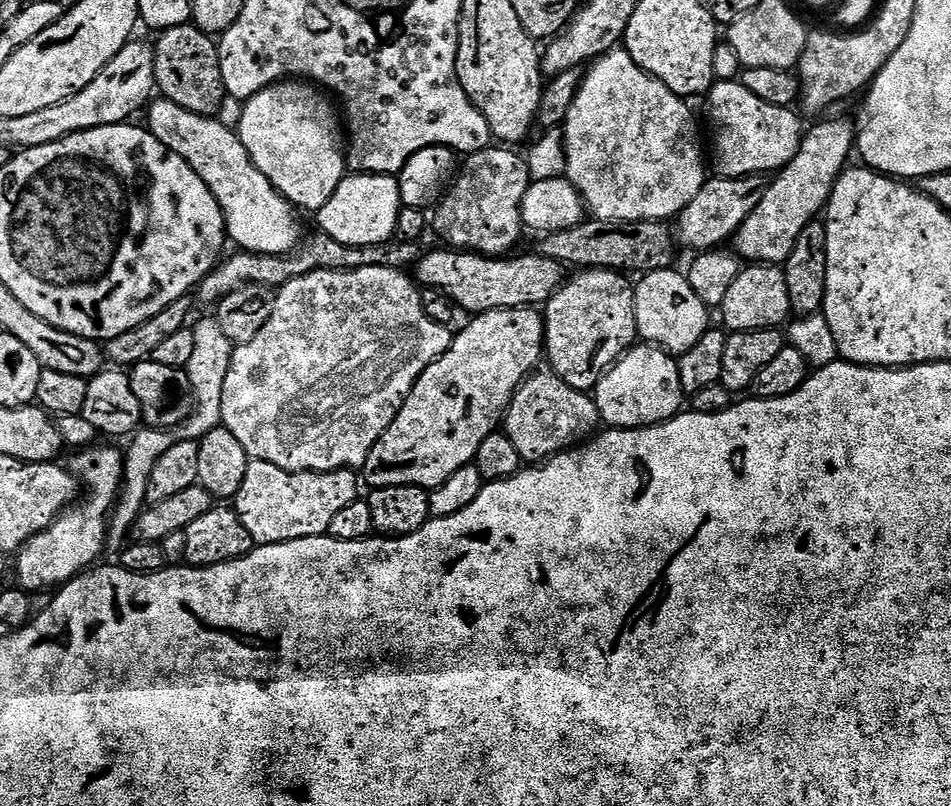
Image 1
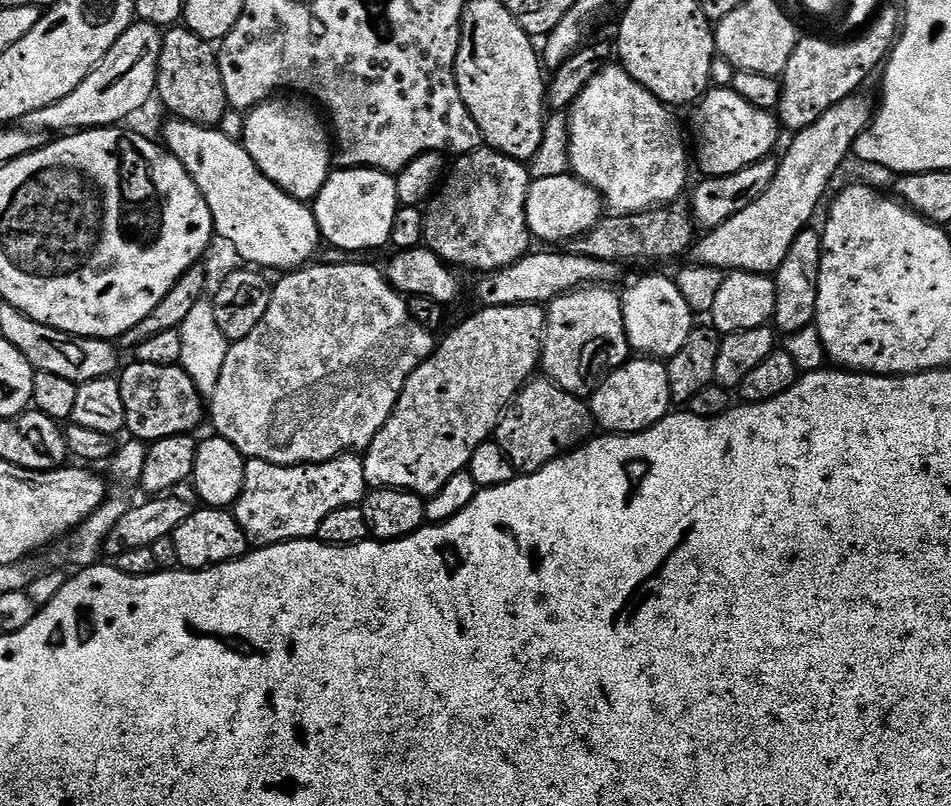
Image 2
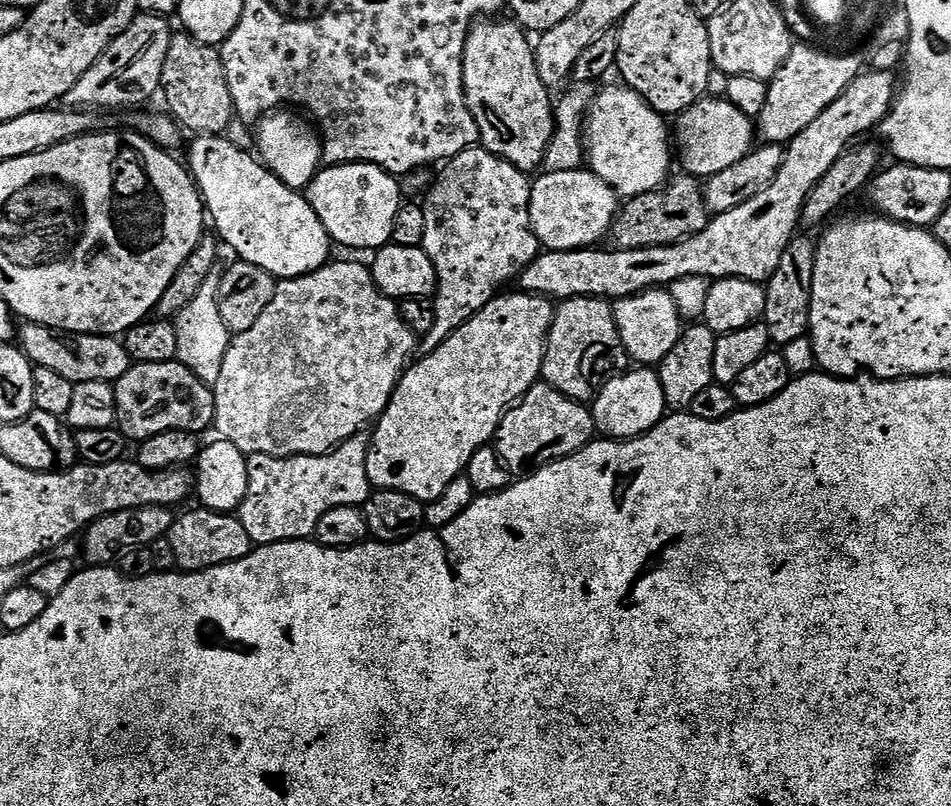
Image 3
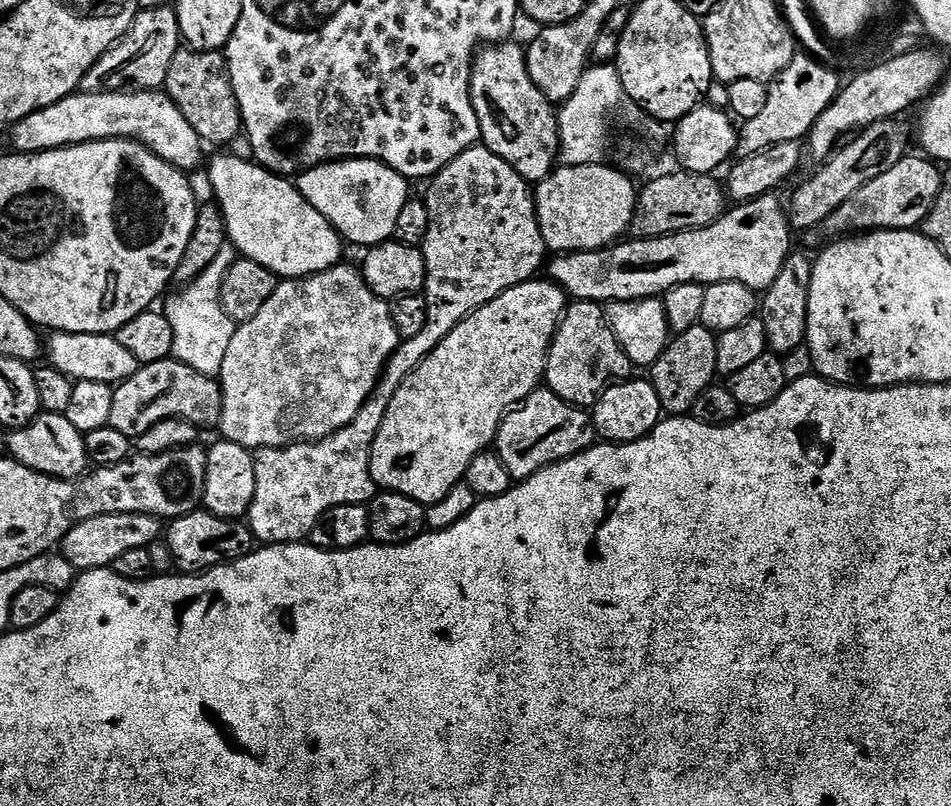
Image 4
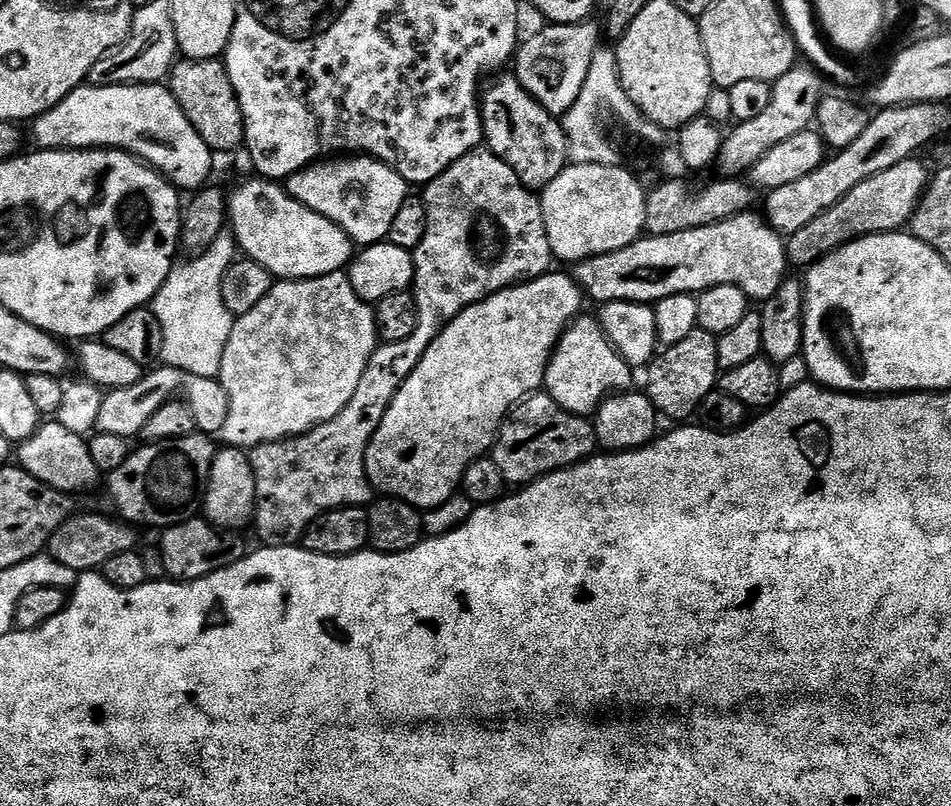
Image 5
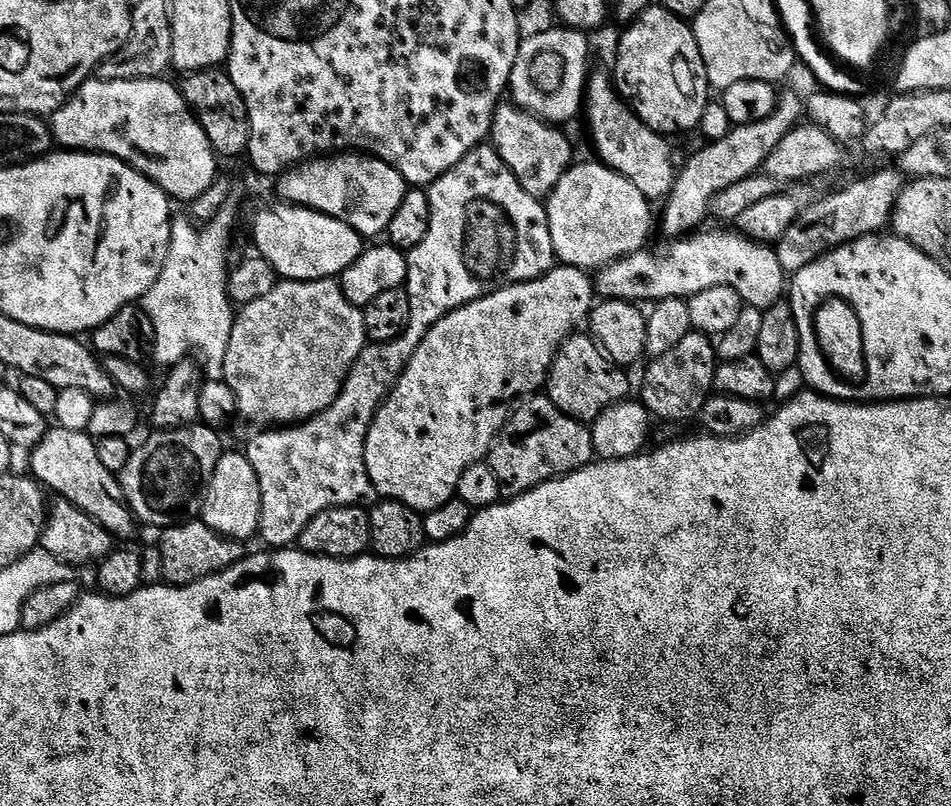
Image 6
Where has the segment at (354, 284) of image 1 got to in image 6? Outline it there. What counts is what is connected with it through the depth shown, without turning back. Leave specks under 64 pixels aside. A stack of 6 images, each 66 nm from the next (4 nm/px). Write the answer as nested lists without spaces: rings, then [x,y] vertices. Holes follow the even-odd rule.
[[[281,279],[274,286],[274,290],[270,290],[270,294],[266,294],[266,298],[258,298],[258,302],[245,304],[236,312],[236,321],[230,334],[230,346],[226,346],[226,362],[224,363],[222,379],[224,383],[230,386],[230,390],[234,390],[236,395],[236,411],[241,421],[244,419],[246,423],[253,424],[253,429],[256,430],[264,430],[269,426],[291,426],[318,415],[319,412],[326,410],[332,405],[334,398],[340,393],[340,387],[344,384],[345,378],[348,377],[349,370],[352,369],[354,362],[360,357],[362,350],[368,343],[369,338],[366,334],[363,311],[354,307],[348,301],[344,289],[340,287],[335,279]]]

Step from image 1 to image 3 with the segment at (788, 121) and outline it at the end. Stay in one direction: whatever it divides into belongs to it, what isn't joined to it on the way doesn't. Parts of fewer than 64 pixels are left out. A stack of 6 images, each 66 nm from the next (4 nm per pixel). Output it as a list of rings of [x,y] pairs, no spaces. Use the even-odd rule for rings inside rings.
[[[727,98],[699,100],[674,120],[674,148],[678,153],[679,167],[681,164],[687,175],[697,178],[722,174],[722,170],[734,166],[734,162],[742,162],[745,154],[752,151],[757,136],[753,117],[742,114],[742,110]]]

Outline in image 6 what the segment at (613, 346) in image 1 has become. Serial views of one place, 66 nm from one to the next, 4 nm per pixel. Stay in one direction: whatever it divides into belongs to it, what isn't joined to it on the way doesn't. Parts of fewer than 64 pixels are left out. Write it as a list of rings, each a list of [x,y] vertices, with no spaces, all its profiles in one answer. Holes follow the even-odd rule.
[[[573,334],[558,350],[546,377],[546,395],[549,400],[570,418],[591,422],[612,404],[629,399],[628,376],[623,367],[617,366],[604,355],[604,349],[591,335]]]

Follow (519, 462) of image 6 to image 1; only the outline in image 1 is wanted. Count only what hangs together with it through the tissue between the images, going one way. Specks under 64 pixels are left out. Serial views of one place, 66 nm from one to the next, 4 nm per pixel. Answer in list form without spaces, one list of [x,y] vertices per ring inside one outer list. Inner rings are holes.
[[[551,369],[540,371],[531,373],[517,389],[502,424],[505,435],[526,464],[543,463],[557,453],[575,447],[589,439],[602,422],[595,399],[589,393],[570,387]]]

